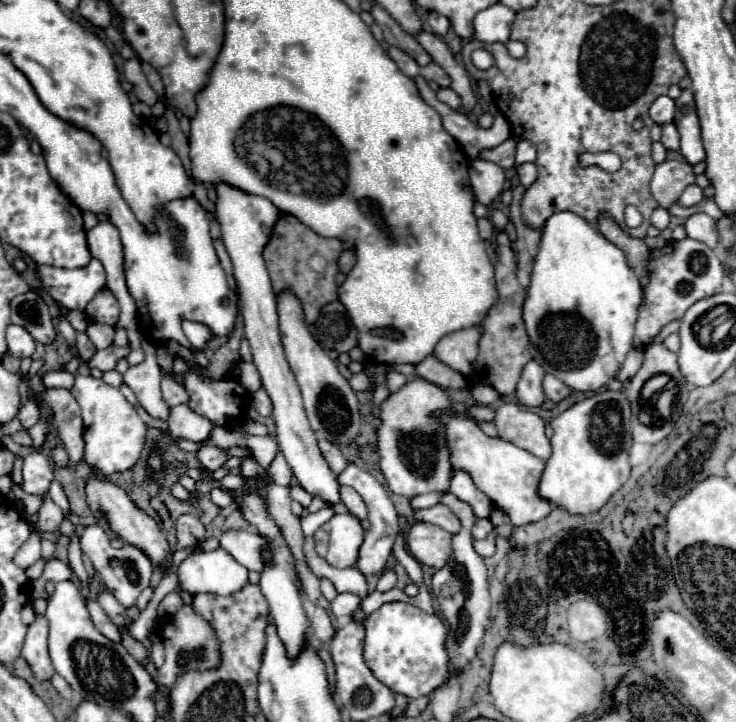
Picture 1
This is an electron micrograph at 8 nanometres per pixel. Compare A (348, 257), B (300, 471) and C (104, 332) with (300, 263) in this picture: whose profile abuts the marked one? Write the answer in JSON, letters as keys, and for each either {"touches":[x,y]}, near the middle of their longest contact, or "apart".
{"A":{"touches":[338,258]},"B":{"touches":[264,261]},"C":"apart"}

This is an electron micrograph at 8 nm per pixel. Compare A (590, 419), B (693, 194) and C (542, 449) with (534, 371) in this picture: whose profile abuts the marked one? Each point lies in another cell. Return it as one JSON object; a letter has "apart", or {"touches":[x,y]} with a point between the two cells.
{"A":"apart","B":"apart","C":{"touches":[527,407]}}

